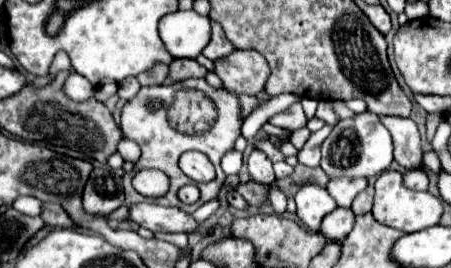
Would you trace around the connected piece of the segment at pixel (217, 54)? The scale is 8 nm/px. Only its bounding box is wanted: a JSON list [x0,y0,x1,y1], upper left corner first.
[203,20,235,60]

